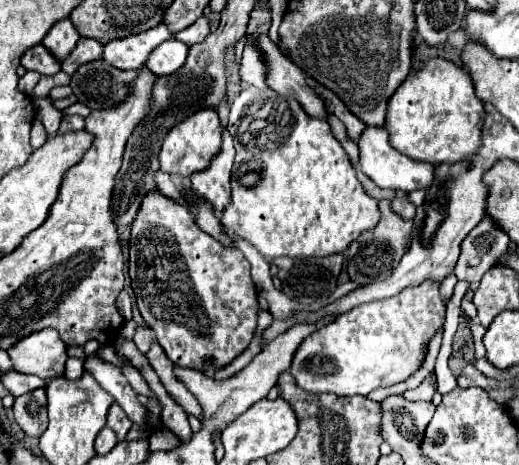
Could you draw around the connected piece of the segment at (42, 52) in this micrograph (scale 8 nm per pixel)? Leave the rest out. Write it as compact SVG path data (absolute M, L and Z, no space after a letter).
M36 45L22 55L22 67L26 71L38 71L40 75L54 75L60 71L60 61L56 61L44 45Z

